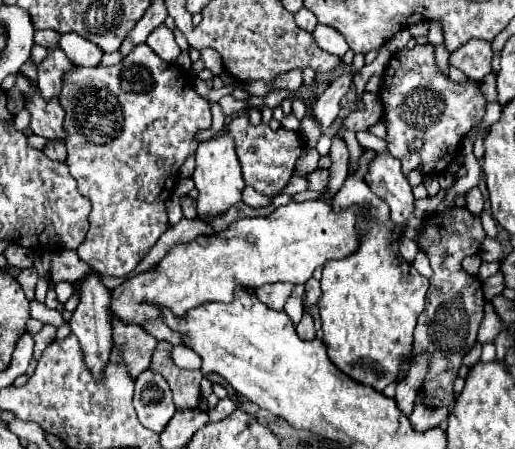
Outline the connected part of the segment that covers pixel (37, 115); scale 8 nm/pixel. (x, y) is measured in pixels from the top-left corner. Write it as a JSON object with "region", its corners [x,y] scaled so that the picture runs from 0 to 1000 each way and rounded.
{"region":[[[66,198],[66,212],[50,220],[50,243],[62,252],[58,287],[89,305],[93,314],[128,314],[132,296],[124,292],[124,243],[113,225],[82,225],[74,216],[74,198]]]}

